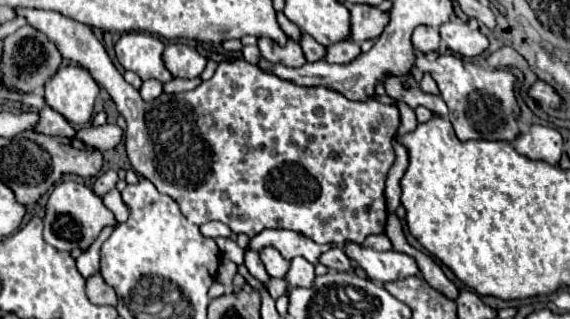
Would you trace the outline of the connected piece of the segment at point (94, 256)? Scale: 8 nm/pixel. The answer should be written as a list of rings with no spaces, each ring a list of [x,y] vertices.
[[[100,243],[92,245],[88,251],[84,251],[78,259],[76,259],[78,271],[82,277],[90,277],[94,273],[98,273],[100,267]]]

